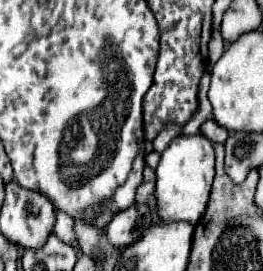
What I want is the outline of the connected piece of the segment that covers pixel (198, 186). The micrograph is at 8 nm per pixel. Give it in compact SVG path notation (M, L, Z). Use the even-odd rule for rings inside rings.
M203 135L193 137L175 137L171 145L161 153L161 161L157 165L157 185L155 185L155 197L157 197L157 215L161 223L173 223L173 221L187 221L191 225L197 225L197 221L203 217L211 183L215 177L215 153L213 145Z

